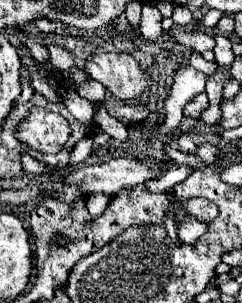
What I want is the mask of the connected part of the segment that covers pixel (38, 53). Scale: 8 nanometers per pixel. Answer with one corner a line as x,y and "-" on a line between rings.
21,37
21,41
29,47
29,51
31,51
31,55
41,63
41,61
49,61
49,53
47,53
47,47
43,47
43,45
39,45
39,43
33,43
33,41
29,41
29,39
23,39

